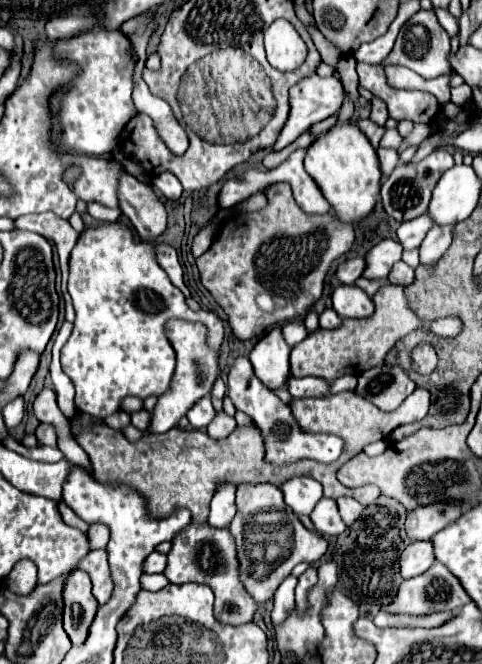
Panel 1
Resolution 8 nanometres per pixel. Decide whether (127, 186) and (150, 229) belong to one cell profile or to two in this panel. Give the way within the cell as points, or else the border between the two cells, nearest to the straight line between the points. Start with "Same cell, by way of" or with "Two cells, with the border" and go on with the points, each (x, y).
Same cell, by way of (145, 205)

